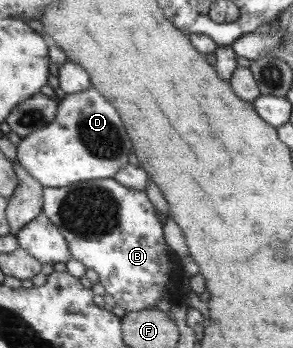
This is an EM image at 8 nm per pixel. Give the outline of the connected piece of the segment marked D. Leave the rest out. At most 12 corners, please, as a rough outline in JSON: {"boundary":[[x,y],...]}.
{"boundary":[[93,85],[19,143],[42,188],[130,163],[119,109]]}

